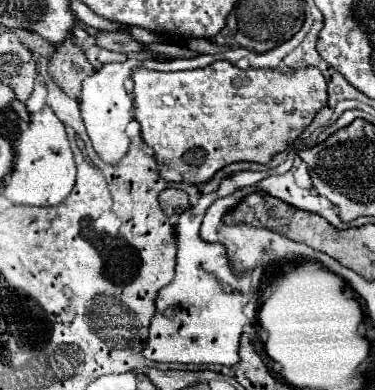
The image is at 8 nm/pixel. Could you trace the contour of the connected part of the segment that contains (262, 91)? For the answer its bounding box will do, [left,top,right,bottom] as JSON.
[132,61,326,183]

